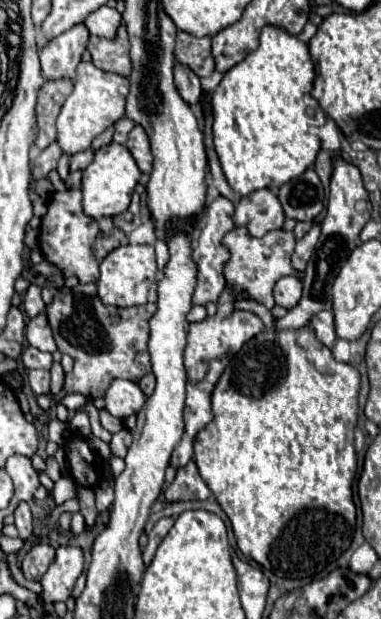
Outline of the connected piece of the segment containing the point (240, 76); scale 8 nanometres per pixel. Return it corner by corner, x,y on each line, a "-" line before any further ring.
264,26
260,46
250,52
242,62
230,68
216,92
212,94
214,114
214,146
226,174
228,184
242,196
260,188
280,188
288,180
300,176
320,152
318,128
324,126
326,114
320,104
310,96
314,82
314,62
308,54
308,44
288,34
278,26

